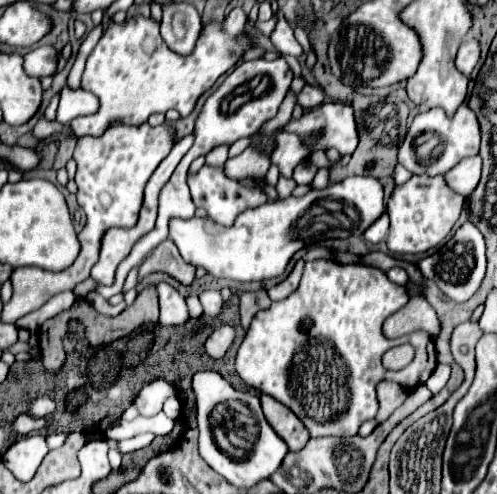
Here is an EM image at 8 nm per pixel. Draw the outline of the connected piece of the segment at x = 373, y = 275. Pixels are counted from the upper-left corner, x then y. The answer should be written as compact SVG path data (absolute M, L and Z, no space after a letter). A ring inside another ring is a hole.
M328 260L306 262L304 276L298 292L288 296L280 304L272 304L268 310L262 310L254 316L250 330L236 356L236 372L240 378L258 390L268 394L288 406L308 428L310 436L336 436L336 438L354 438L362 422L372 420L378 412L376 406L376 384L390 380L400 384L406 392L426 384L426 380L436 370L436 346L428 334L414 332L396 340L390 340L382 332L384 320L404 308L408 302L408 292L404 286L398 286L386 278L386 274L374 266L366 264L338 264ZM398 344L412 344L416 350L414 362L398 372L384 370L380 358L386 350Z

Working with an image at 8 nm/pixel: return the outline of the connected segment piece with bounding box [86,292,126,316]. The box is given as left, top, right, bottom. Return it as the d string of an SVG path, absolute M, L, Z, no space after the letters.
M90 292L90 294L86 296L86 300L88 300L100 314L104 314L104 316L118 316L118 314L126 308L124 302L116 304L116 306L110 306L102 296L98 296L98 294L94 294L94 292Z

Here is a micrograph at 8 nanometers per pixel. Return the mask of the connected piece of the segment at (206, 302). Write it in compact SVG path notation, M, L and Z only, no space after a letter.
M204 290L198 298L200 298L202 306L204 306L204 314L210 316L210 318L216 318L224 308L224 300L222 300L218 290Z

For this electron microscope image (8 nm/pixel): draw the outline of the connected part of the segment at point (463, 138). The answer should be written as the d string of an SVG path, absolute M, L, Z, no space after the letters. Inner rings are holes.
M462 104L462 108L458 108L458 112L454 114L454 118L448 118L442 112L442 108L434 108L430 112L420 112L414 116L408 134L402 142L402 146L398 148L398 162L412 174L438 176L438 174L446 174L448 170L452 170L462 158L476 156L478 150L480 150L480 124L478 124L476 114L468 108L468 104ZM422 134L428 136L428 154L426 156L418 154Z

